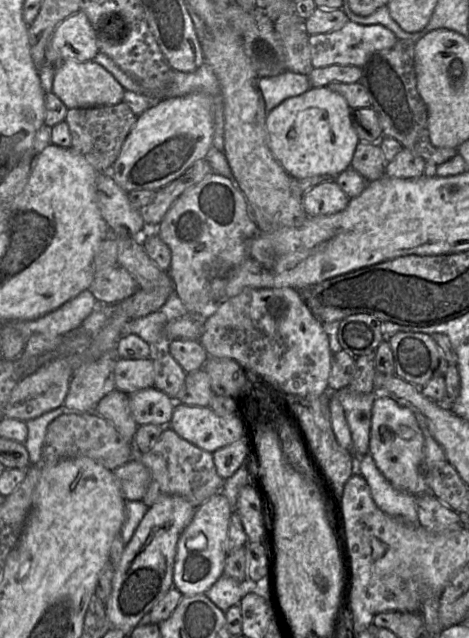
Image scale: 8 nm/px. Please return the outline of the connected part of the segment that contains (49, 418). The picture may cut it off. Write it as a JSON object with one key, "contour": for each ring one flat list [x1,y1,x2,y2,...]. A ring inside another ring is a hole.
{"contour":[[64,405,49,411,38,418,26,421,28,435,24,446,28,451,31,466,41,464,43,444,48,426,59,416,66,413]]}

